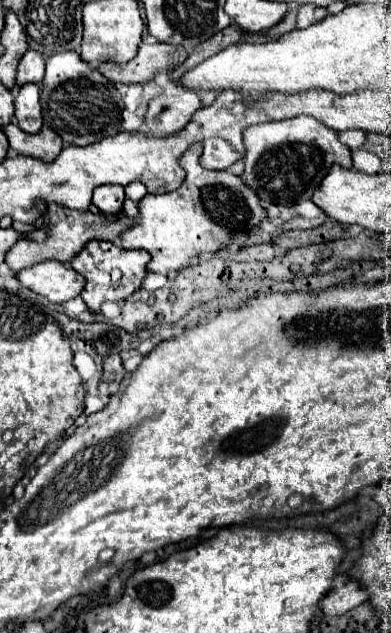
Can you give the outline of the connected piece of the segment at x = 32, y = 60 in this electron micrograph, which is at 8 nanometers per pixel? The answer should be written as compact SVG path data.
M29 49L21 63L19 63L19 69L17 69L17 85L25 85L25 83L41 83L43 81L43 75L45 75L45 59Z

